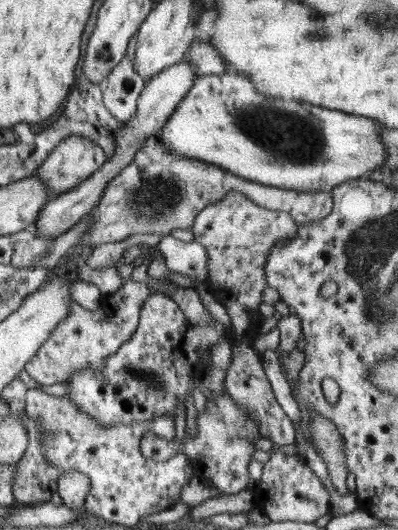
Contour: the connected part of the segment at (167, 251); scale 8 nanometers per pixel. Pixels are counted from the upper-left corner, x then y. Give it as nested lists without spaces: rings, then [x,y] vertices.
[[[168,234],[155,248],[163,254],[166,266],[172,272],[179,272],[207,284],[210,276],[207,269],[209,254],[198,241],[183,242]]]

